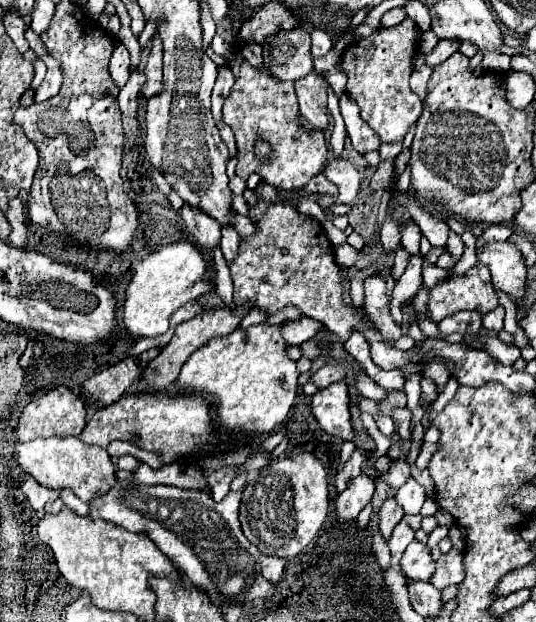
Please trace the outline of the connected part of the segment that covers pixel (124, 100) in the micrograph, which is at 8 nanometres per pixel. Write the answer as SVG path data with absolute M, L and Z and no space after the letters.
M133 72L129 82L121 88L117 100L119 100L119 108L121 108L121 114L123 116L137 116L139 112L139 94L141 94L141 88L145 84L145 74L143 72Z

